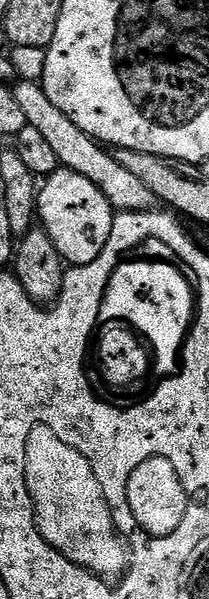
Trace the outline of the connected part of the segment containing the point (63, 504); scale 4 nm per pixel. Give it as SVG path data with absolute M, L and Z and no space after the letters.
M48 429L32 433L28 461L32 465L28 465L27 487L35 503L36 525L42 537L72 562L104 580L123 577L131 565L131 553L117 529L115 513L105 499L104 485L98 482L94 467L68 440L60 445Z

